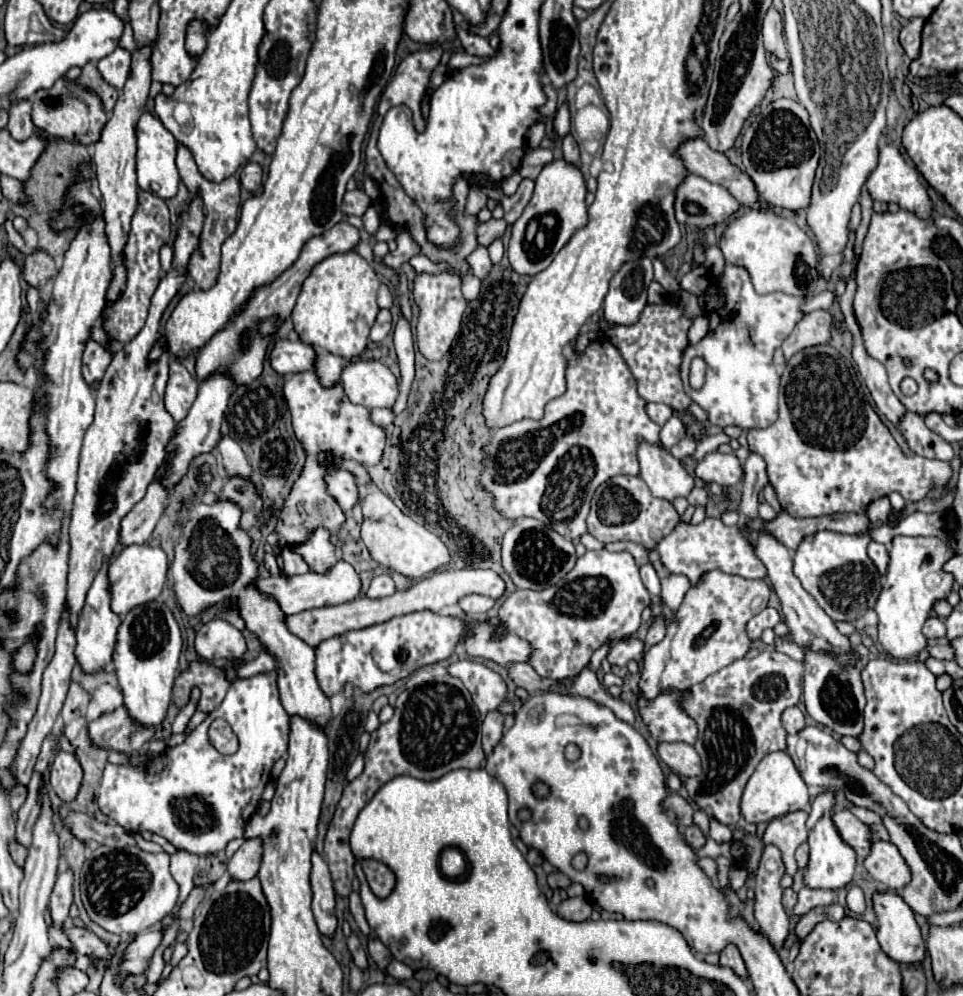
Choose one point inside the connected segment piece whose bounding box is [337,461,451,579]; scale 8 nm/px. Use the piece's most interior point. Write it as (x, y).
(393, 539)

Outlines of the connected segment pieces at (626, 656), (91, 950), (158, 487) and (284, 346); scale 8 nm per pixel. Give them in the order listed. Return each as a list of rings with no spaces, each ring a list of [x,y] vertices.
[[[625,637],[625,639],[619,639],[611,645],[611,651],[607,655],[607,661],[611,665],[619,665],[619,667],[625,667],[631,659],[639,661],[645,653],[645,643],[637,637]]]
[[[63,927],[63,933],[69,937],[69,941],[73,943],[73,947],[77,949],[79,955],[93,955],[93,957],[99,957],[99,959],[107,959],[111,953],[109,953],[109,947],[105,941],[101,941],[95,933],[83,929],[83,927]]]
[[[153,479],[147,487],[145,497],[135,505],[135,509],[121,523],[121,545],[143,543],[153,533],[167,501],[167,487],[161,479]]]
[[[275,341],[275,347],[271,351],[271,367],[279,375],[293,375],[311,371],[315,367],[317,353],[311,345],[303,341]]]

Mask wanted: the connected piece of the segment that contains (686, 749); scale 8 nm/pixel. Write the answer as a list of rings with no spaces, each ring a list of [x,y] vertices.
[[[661,743],[659,745],[661,761],[683,777],[697,777],[701,773],[701,759],[693,745],[687,743]]]

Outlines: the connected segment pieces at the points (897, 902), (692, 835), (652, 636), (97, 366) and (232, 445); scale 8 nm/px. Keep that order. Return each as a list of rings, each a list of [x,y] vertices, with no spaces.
[[[875,891],[873,893],[873,909],[879,921],[877,939],[881,949],[899,963],[921,963],[925,957],[925,945],[921,939],[921,929],[915,921],[915,913],[903,901],[903,897],[895,891]]]
[[[697,825],[687,827],[683,833],[685,833],[685,839],[689,841],[689,845],[691,845],[693,849],[701,849],[701,847],[705,845],[705,841],[707,841],[707,837],[703,835],[703,831],[701,831]]]
[[[657,615],[657,617],[653,619],[653,623],[649,625],[649,631],[647,631],[647,637],[645,637],[647,647],[653,647],[655,643],[659,643],[659,641],[665,637],[665,631],[667,631],[665,617],[663,617],[663,615]]]
[[[95,341],[87,343],[87,347],[83,351],[83,379],[89,387],[95,383],[101,383],[111,359],[113,359],[113,355],[105,347],[101,347]]]
[[[223,437],[219,441],[219,451],[221,451],[221,457],[223,457],[223,467],[229,475],[233,477],[243,477],[243,479],[253,479],[253,469],[245,457],[245,453],[241,451],[241,447],[233,441],[233,439],[227,439]]]

